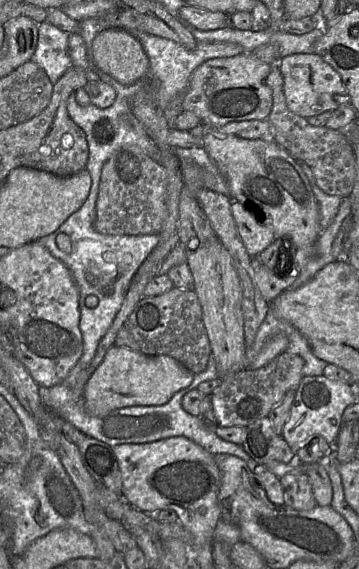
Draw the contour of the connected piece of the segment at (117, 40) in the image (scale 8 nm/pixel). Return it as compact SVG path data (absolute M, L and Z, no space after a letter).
M106 29L92 42L95 66L124 85L146 81L149 59L139 40L123 29Z

